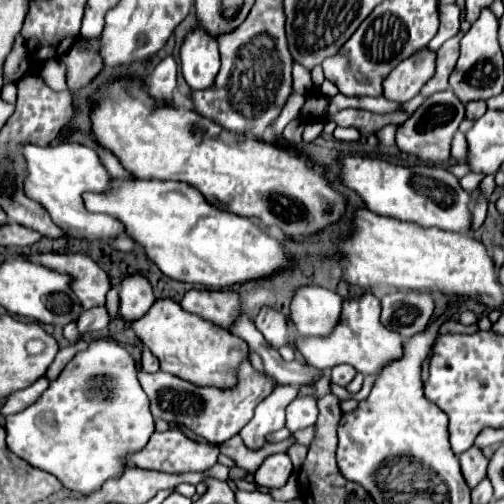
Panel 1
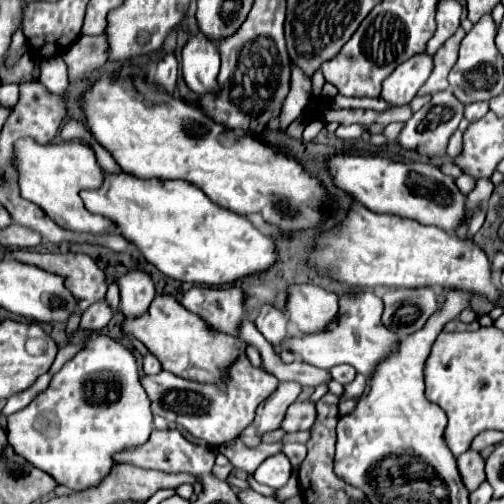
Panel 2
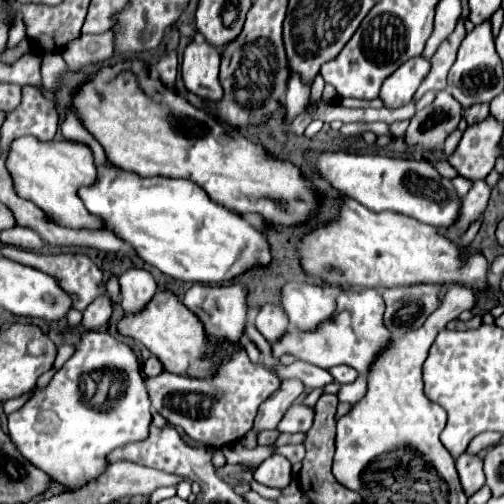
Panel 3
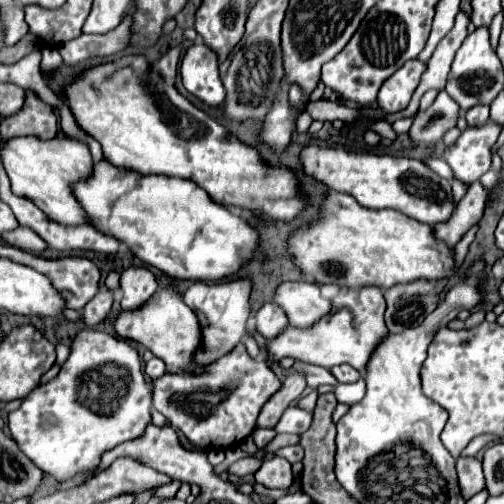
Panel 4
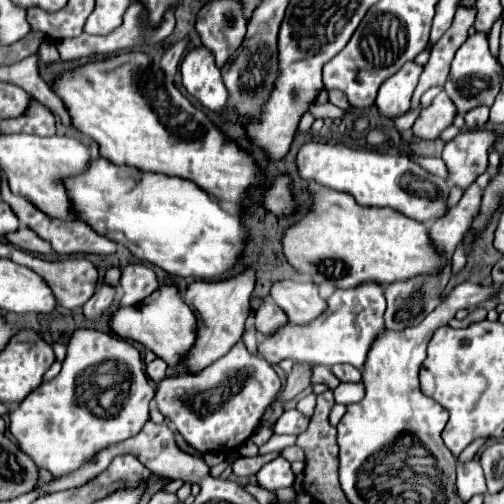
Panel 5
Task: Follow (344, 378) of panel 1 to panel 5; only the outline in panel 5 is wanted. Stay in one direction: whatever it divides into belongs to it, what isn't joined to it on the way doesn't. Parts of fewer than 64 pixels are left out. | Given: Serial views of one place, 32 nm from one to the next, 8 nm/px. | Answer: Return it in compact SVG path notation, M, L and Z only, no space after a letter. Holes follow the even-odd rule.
M334 364L332 366L332 372L336 374L336 378L340 382L358 382L360 380L360 370L358 368L352 368L350 364Z

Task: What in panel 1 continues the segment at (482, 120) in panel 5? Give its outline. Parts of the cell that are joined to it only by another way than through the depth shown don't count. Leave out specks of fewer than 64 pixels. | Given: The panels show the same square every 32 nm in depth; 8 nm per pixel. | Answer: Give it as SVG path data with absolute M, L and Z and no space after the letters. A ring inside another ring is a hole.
M478 100L478 102L470 102L468 106L466 106L466 118L468 120L478 120L480 116L484 116L484 112L488 110L488 106L486 106L486 102L484 100Z

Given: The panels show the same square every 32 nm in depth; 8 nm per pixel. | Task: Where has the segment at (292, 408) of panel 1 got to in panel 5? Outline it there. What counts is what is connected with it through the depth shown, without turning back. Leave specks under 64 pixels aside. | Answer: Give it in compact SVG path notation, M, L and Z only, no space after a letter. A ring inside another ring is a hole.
M286 410L274 424L274 434L294 434L298 436L308 428L308 418L298 410Z

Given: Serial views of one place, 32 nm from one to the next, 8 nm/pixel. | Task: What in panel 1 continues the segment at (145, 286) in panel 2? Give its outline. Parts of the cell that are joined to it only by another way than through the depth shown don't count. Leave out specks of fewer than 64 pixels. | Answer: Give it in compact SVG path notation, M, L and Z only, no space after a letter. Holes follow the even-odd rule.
M132 274L120 282L120 316L126 322L142 318L154 302L152 284L142 274Z

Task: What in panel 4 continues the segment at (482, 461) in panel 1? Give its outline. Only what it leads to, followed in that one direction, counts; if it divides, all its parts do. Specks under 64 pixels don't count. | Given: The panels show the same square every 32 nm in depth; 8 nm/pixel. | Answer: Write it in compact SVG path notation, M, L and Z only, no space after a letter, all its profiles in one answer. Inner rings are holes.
M458 458L456 470L458 470L460 494L464 494L464 500L468 500L470 496L486 488L484 474L482 474L482 462L478 458Z

